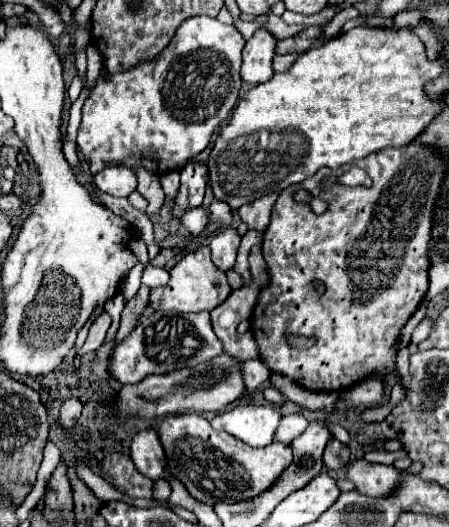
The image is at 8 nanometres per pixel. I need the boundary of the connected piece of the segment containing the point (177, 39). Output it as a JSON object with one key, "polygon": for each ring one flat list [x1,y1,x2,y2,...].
{"polygon":[[190,17,174,35,174,41,162,49,158,59,142,61,126,73,102,71,96,85,90,89,90,97,82,107,82,123,78,127,78,149,88,161,89,173,94,176,106,167,108,161,120,163,130,169,144,167,152,175,160,177,164,169,182,169,192,157,202,153,210,143,222,121,228,119,242,89,240,79,240,53,244,39,234,25,224,25,210,17]]}

